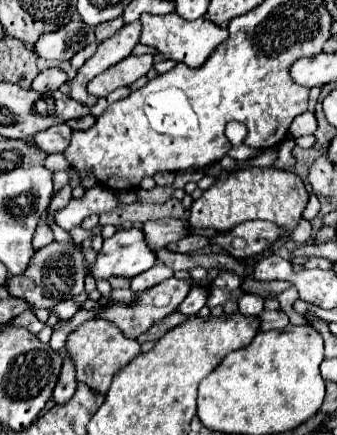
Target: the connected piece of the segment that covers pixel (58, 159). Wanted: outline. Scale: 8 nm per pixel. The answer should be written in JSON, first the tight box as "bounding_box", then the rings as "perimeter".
{"bounding_box":[44,154,68,172],"perimeter":[[[50,154],[45,159],[44,165],[53,172],[58,172],[68,169],[68,161],[63,154]]]}

